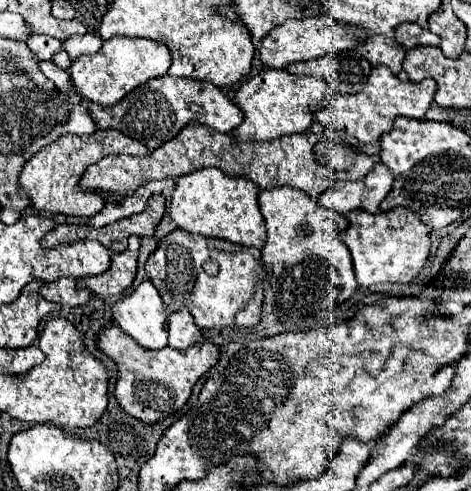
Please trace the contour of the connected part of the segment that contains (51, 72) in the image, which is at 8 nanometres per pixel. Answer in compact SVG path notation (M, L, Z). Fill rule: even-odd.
M53 60L43 62L43 64L41 64L41 72L43 72L43 74L47 74L47 78L51 78L51 80L55 82L55 86L59 88L59 92L75 94L75 86L73 86L73 82L71 82L69 74L67 74L63 68L55 66L55 64L53 64Z

